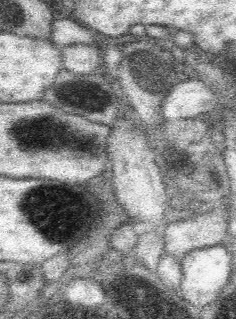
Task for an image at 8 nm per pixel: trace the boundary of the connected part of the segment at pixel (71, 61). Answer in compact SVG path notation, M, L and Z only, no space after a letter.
M71 45L63 49L63 69L85 77L97 75L103 65L103 55L93 45Z

